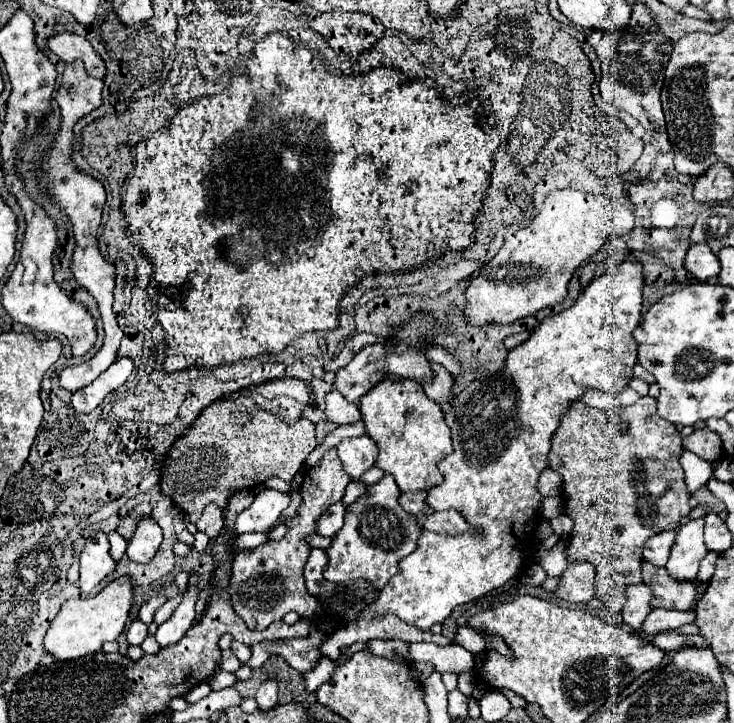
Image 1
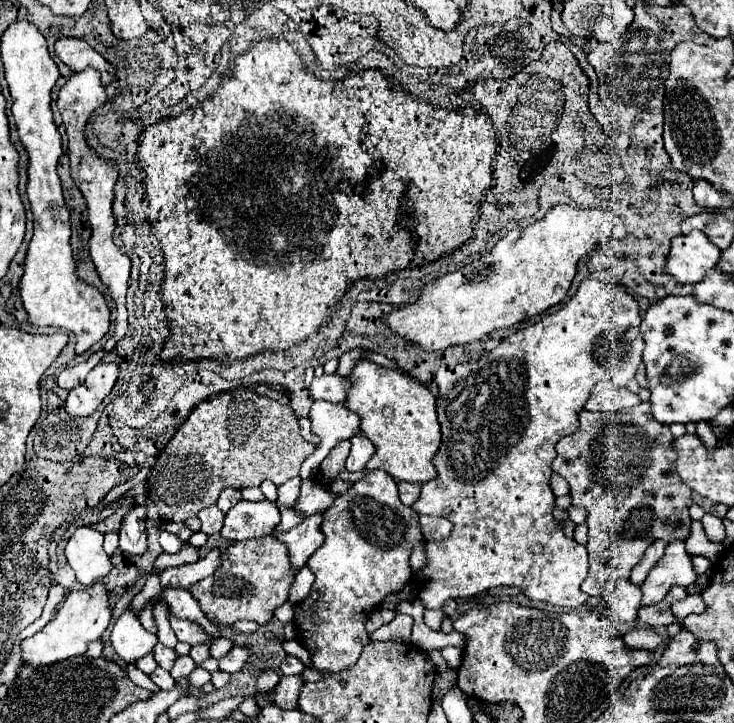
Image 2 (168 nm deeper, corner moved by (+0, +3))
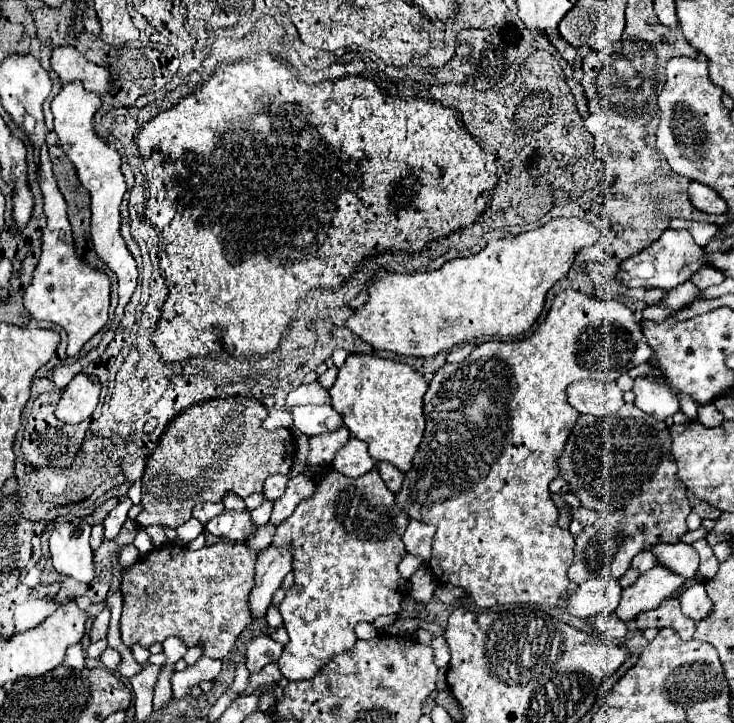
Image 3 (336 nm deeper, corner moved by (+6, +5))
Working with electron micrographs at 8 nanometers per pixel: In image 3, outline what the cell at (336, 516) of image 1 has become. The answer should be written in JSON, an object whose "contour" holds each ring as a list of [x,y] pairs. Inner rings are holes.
{"contour":[[[268,545],[260,551],[256,563],[256,587],[250,593],[250,607],[254,617],[264,617],[270,607],[274,591],[282,585],[282,579],[290,573],[292,549]]]}

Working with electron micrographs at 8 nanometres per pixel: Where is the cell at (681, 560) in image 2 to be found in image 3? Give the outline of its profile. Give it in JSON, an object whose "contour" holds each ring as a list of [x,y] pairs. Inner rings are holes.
{"contour":[[[656,565],[654,569],[642,573],[642,577],[634,581],[634,585],[622,591],[622,601],[616,609],[616,615],[622,621],[630,621],[640,611],[656,609],[682,583],[684,583],[684,577],[678,577],[676,573],[670,573],[670,569],[662,569],[660,565]]]}

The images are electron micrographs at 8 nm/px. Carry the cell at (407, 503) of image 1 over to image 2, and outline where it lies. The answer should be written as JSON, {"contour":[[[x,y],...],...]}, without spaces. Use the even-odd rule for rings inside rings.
{"contour":[[[398,481],[398,491],[400,491],[400,499],[404,505],[412,505],[418,495],[420,495],[420,483],[406,483],[406,481]]]}

